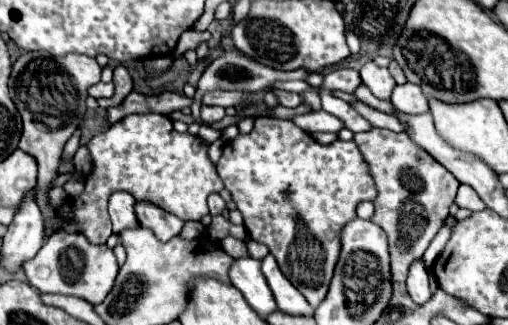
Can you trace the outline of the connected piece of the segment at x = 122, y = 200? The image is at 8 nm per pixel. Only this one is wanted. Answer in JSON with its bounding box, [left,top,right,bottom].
[108,192,138,234]

